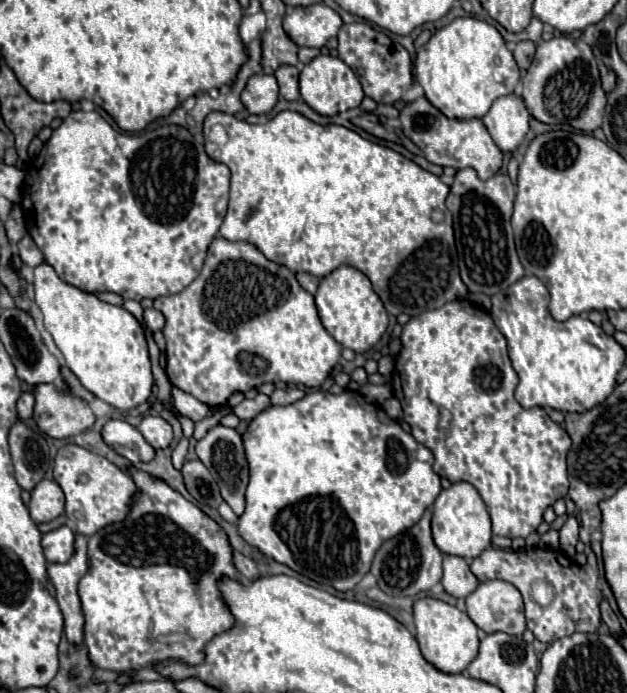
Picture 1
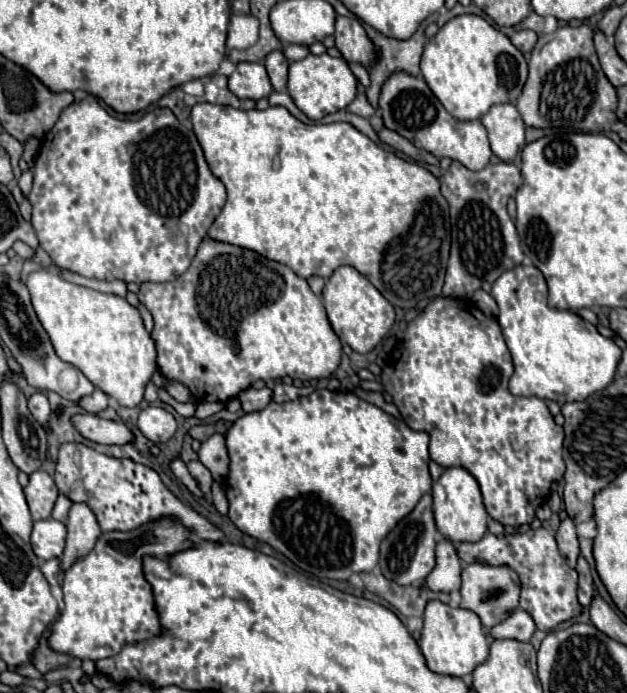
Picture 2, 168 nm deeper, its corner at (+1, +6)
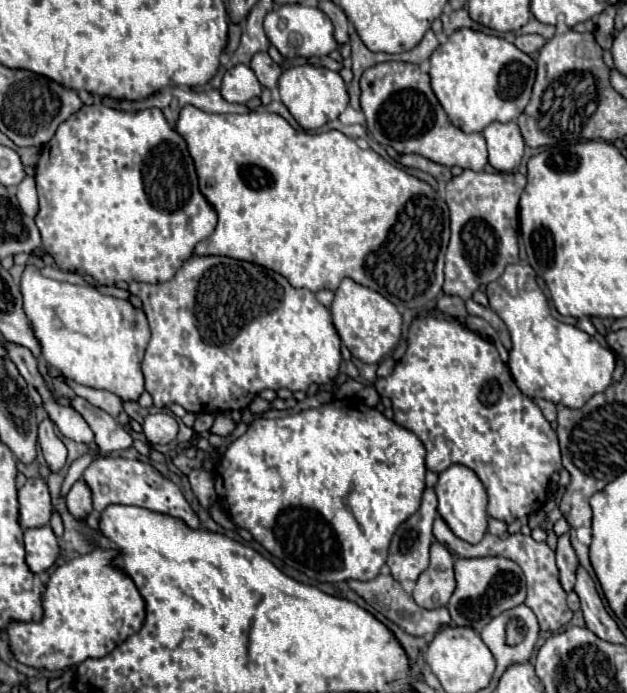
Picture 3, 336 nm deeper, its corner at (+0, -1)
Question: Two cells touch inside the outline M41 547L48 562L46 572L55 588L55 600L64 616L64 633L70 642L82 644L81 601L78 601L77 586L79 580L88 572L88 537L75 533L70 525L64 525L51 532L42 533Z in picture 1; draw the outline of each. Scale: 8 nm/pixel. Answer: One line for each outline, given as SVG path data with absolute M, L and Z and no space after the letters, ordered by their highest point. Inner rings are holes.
M70 525L42 533L41 547L48 564L65 563L73 556L75 534Z
M75 534L74 554L65 563L48 564L48 579L55 588L55 600L64 616L64 633L70 642L82 644L81 601L78 601L79 580L88 572L88 537Z

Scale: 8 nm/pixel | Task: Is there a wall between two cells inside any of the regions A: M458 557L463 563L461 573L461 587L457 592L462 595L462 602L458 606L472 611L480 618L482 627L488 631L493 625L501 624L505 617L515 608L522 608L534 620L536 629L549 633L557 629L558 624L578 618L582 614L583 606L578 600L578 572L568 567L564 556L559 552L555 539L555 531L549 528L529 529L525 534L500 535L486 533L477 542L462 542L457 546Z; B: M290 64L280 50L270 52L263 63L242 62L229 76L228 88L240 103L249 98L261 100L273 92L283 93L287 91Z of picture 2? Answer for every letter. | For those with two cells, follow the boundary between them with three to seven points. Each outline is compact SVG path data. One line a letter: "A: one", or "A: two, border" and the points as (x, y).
A: two, border (463, 563), (479, 562), (507, 565), (519, 579), (519, 606)
B: two, border (263, 62), (268, 77), (274, 91)

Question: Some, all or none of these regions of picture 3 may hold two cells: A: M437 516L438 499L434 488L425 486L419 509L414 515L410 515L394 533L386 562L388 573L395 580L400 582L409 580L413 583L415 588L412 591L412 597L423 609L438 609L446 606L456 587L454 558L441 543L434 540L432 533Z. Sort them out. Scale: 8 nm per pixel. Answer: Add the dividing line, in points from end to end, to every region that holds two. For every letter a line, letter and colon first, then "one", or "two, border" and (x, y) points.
A: two, border (435, 541), (429, 547), (428, 565), (413, 582)

